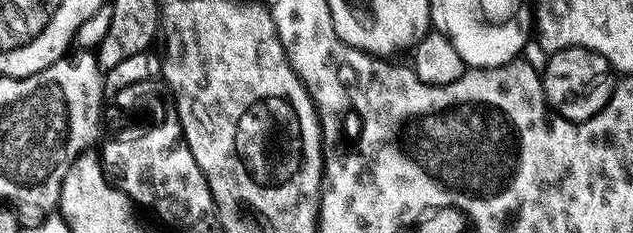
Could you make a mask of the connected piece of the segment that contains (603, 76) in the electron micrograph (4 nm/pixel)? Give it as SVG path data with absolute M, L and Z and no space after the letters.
M567 47L553 51L548 56L548 64L542 72L544 98L551 110L564 119L580 123L594 117L610 101L614 86L614 68L598 53L585 47Z

